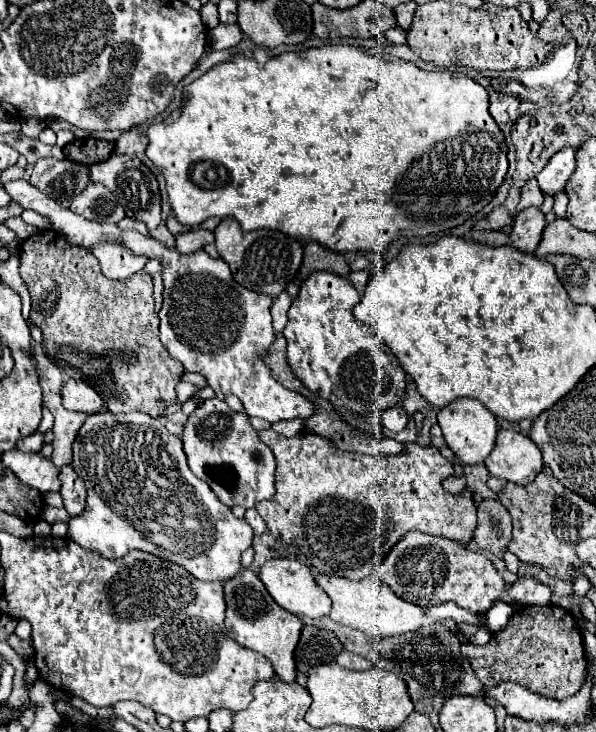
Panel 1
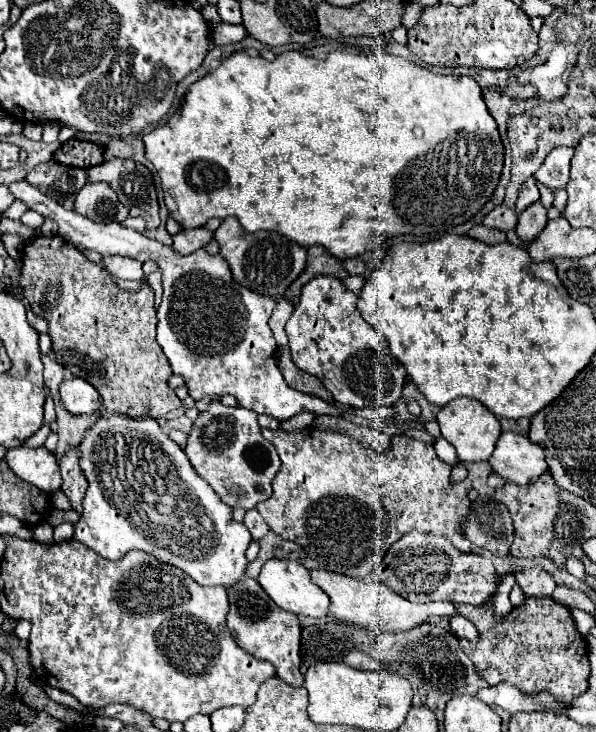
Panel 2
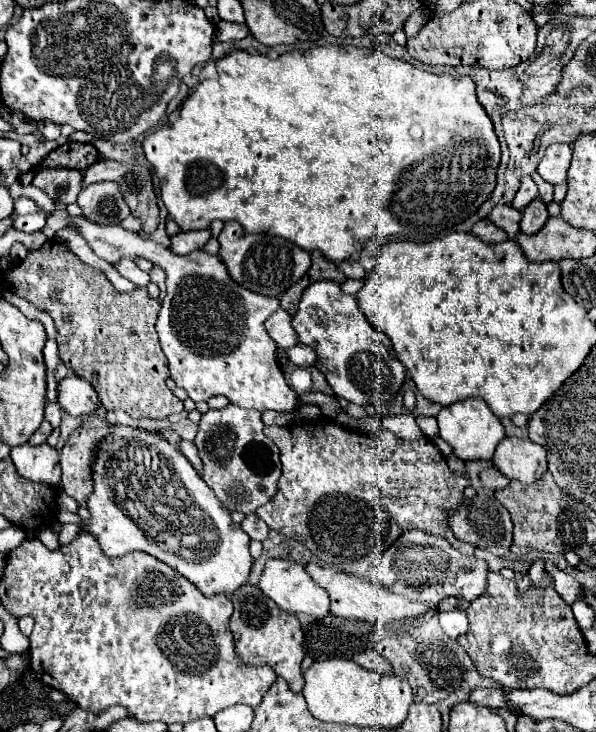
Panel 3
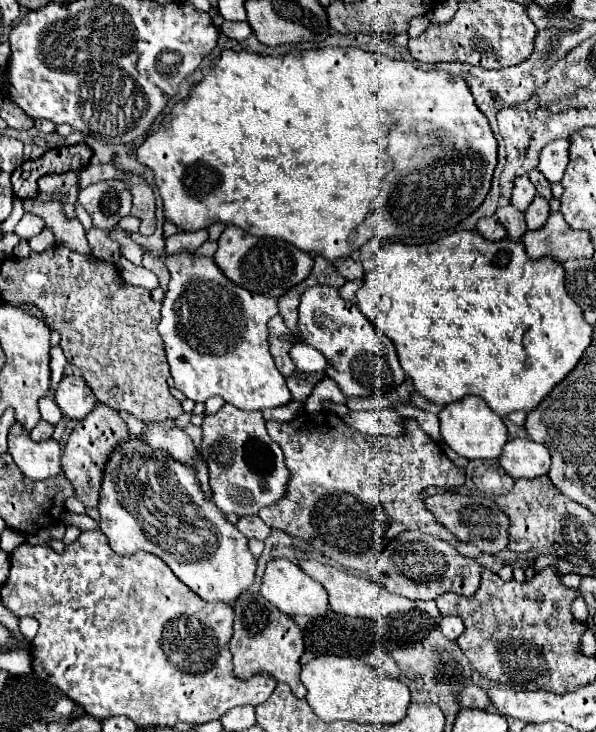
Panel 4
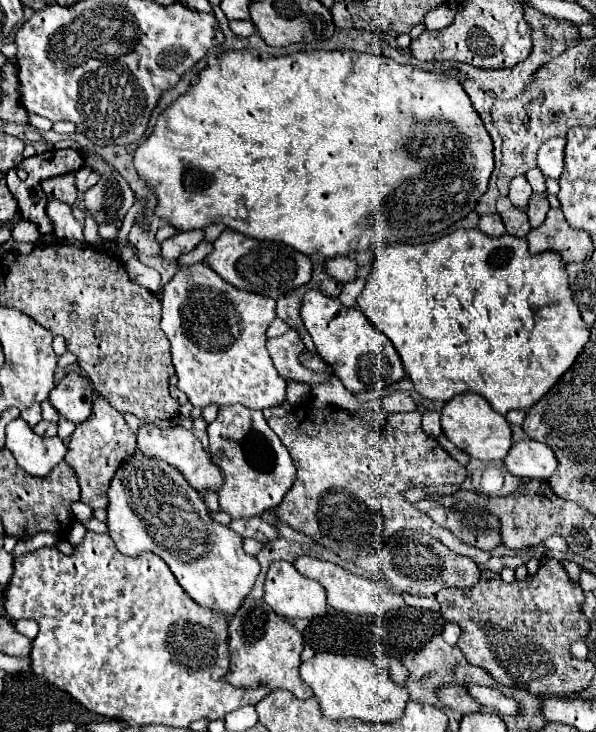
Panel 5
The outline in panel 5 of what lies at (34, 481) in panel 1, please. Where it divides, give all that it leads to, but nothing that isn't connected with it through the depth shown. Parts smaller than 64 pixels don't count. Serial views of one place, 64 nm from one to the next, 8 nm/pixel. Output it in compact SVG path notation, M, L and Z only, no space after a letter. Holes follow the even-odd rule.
M16 418L8 424L6 448L14 454L18 466L32 476L46 476L60 460L64 460L68 452L66 444L58 436L38 436L22 418Z

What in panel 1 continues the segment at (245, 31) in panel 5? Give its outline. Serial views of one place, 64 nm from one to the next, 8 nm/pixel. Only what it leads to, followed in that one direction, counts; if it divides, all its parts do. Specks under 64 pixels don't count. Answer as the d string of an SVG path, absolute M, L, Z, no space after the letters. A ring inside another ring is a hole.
M218 24L214 30L210 30L210 46L214 50L226 50L236 46L242 40L242 30L238 24L226 26L226 24Z

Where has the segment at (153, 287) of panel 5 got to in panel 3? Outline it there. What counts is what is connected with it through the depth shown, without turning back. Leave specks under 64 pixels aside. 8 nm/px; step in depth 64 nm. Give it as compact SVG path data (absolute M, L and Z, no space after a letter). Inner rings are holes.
M128 258L116 262L114 268L116 268L124 278L128 278L132 284L136 284L136 286L148 286L148 284L152 282L152 280L150 280L150 274L144 272L144 270L140 270L140 268L138 268L132 260L128 260Z

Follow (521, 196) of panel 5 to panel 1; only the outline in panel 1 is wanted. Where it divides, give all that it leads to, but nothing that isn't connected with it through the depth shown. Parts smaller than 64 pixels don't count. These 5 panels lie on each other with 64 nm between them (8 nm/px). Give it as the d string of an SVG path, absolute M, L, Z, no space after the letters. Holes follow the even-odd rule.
M532 178L522 188L522 198L518 202L518 210L530 208L530 206L540 206L540 204L542 204L542 190L540 190L538 182Z

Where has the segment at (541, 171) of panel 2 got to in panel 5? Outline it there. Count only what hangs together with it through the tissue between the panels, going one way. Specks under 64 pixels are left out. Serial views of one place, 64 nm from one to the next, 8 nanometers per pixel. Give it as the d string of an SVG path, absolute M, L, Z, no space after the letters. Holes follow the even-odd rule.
M552 138L540 146L538 168L544 172L544 176L560 178L564 164L564 146L566 146L566 138Z

